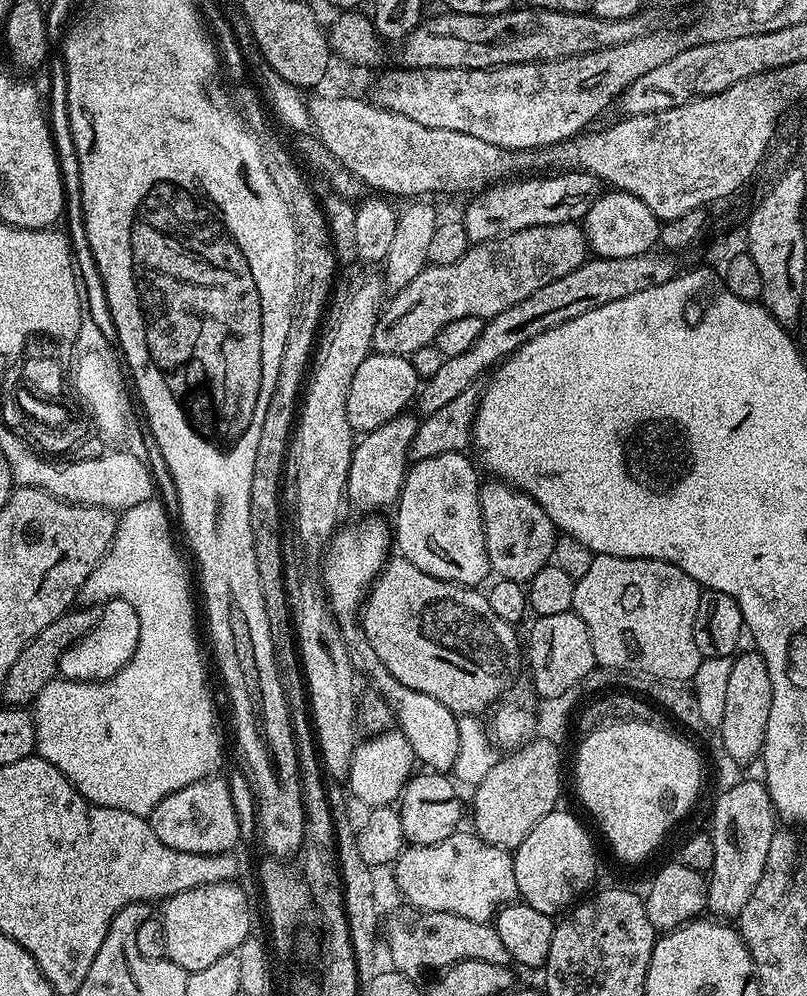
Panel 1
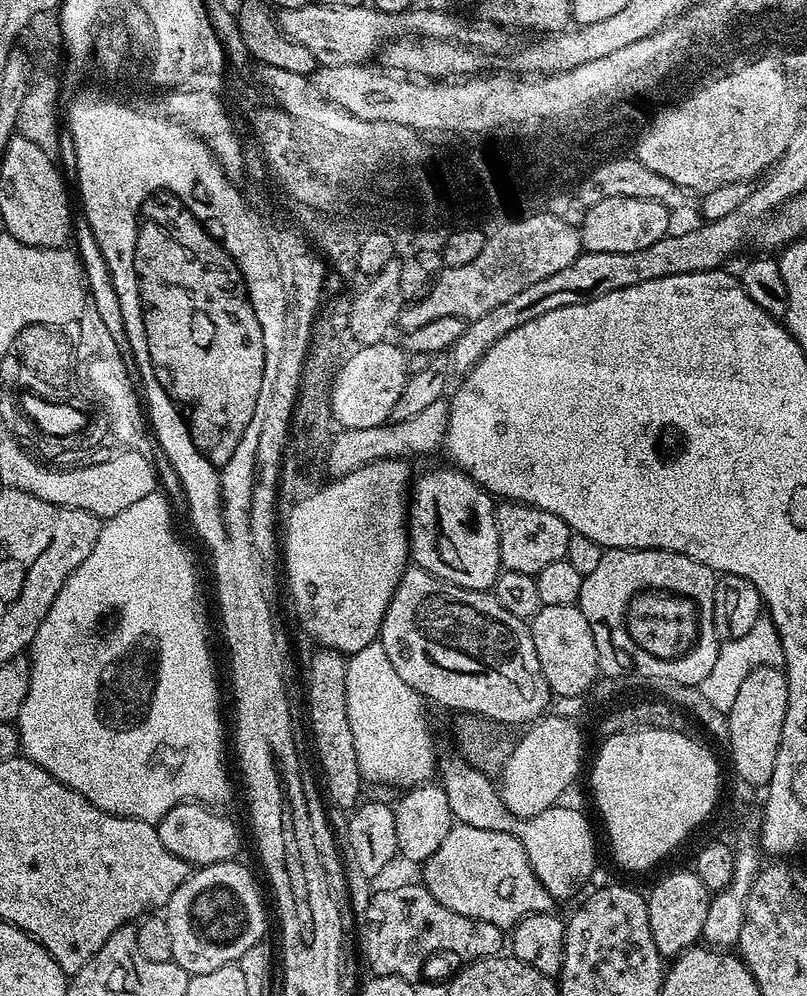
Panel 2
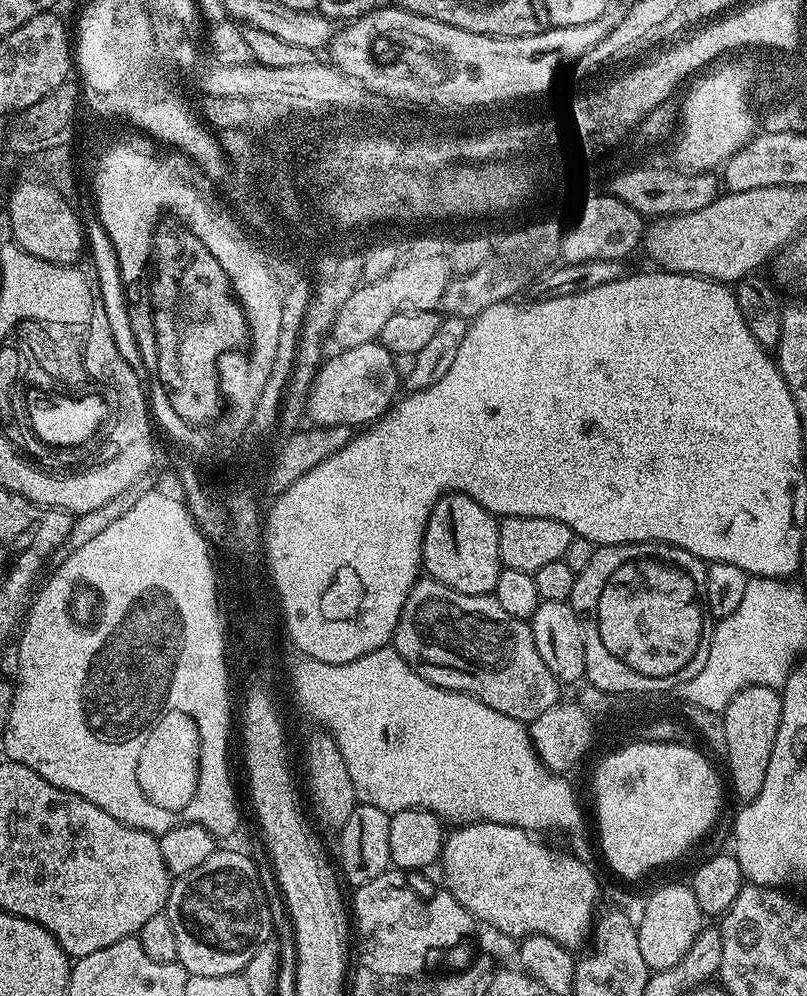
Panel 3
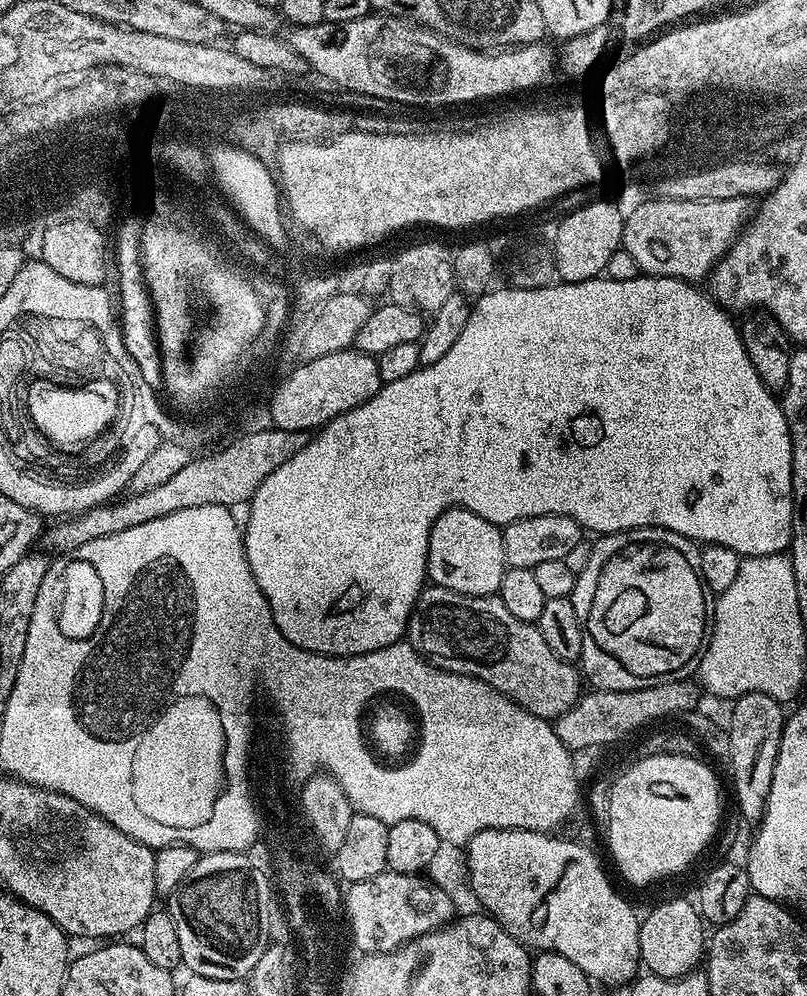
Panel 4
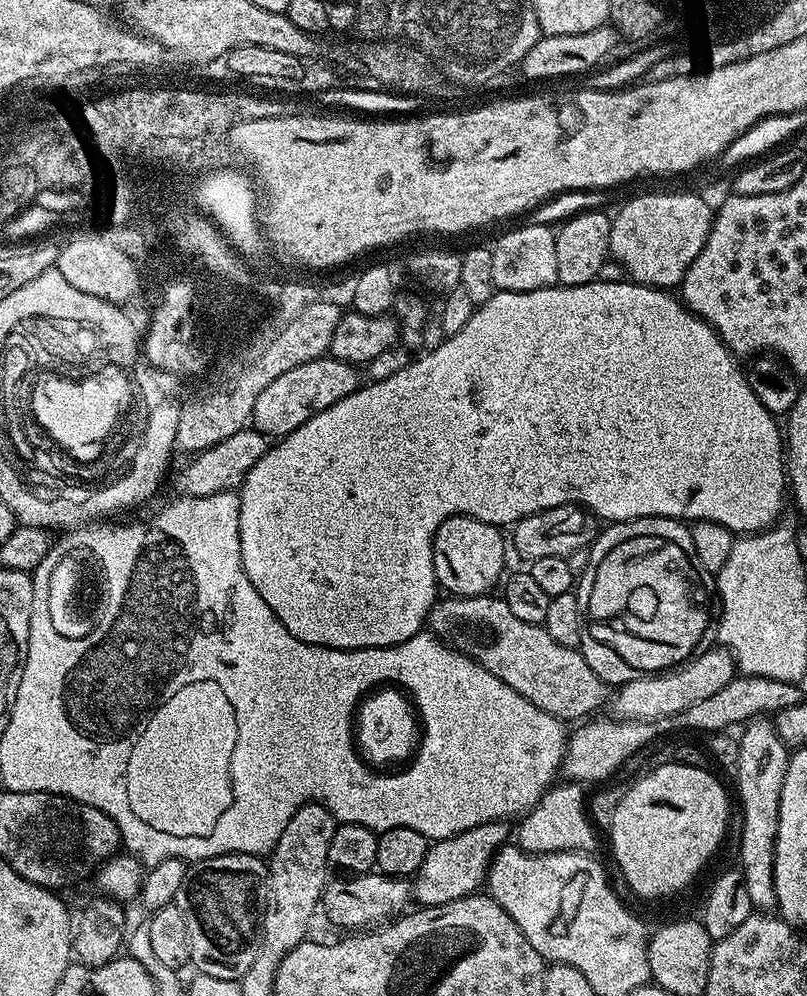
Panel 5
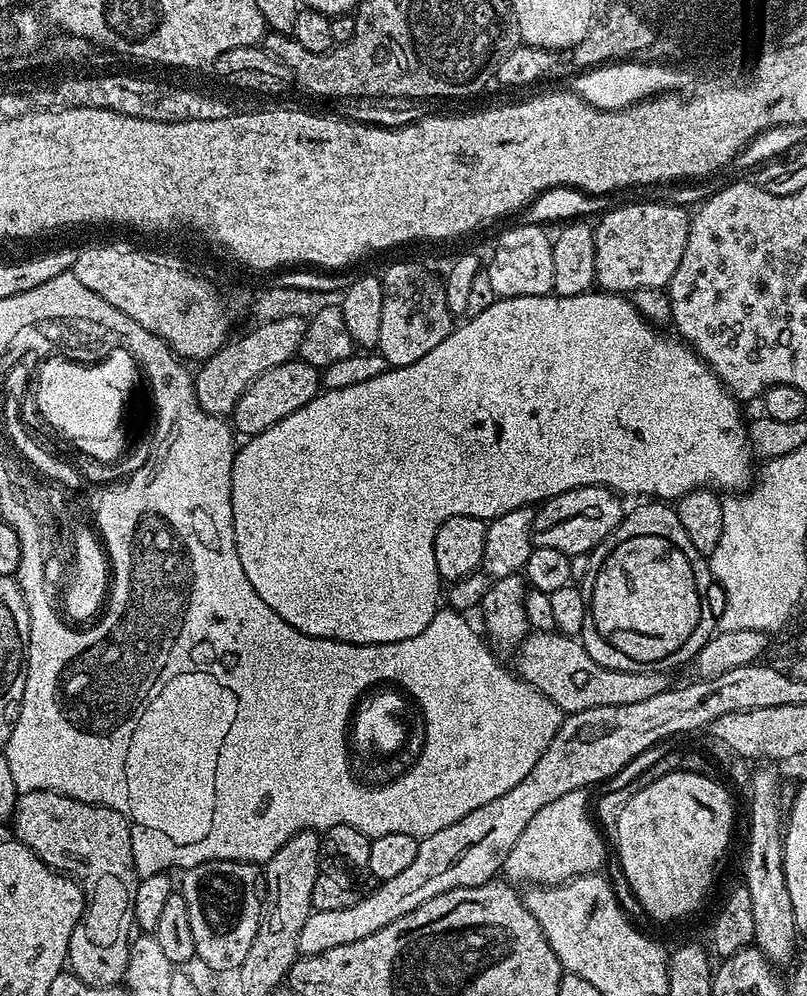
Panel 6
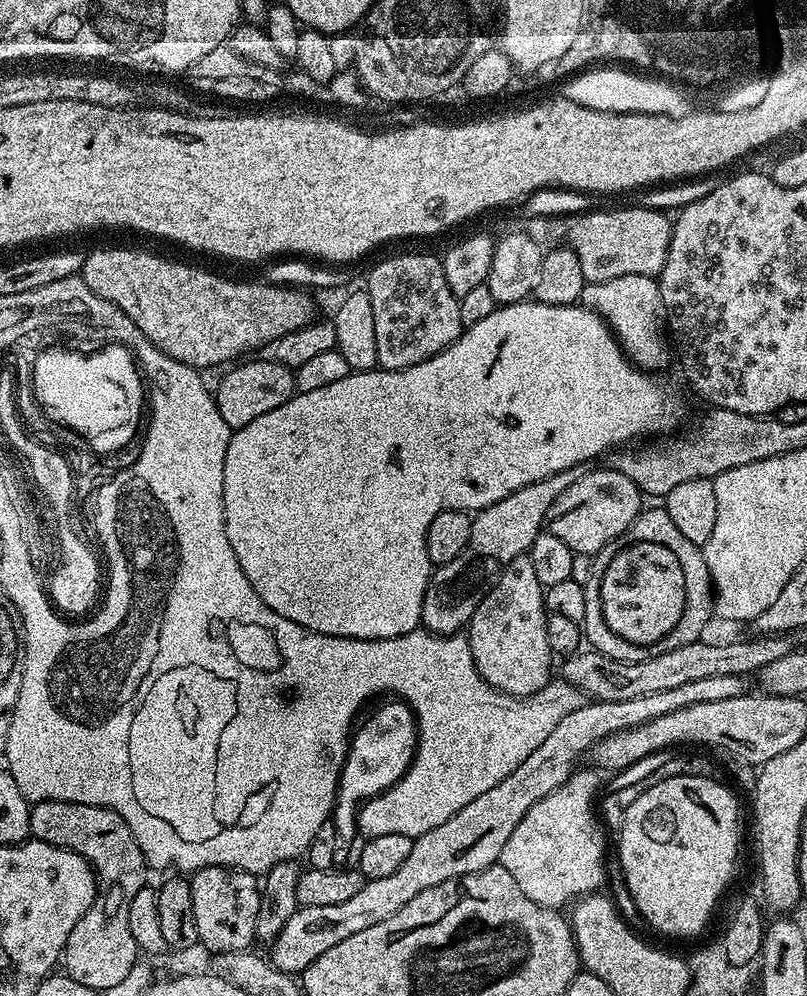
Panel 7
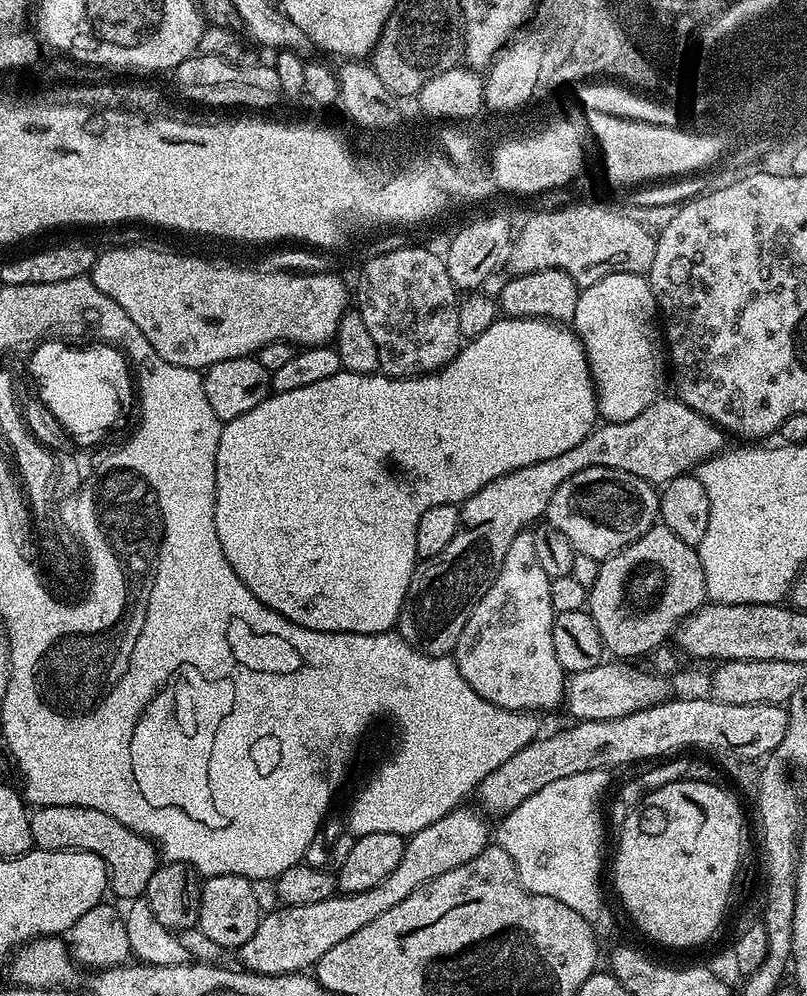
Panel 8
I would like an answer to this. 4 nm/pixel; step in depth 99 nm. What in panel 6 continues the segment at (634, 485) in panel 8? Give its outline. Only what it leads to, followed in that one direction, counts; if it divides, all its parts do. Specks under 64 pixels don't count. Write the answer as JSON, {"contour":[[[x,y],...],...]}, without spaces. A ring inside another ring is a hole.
{"contour":[[[582,486],[574,490],[566,490],[554,498],[543,501],[535,509],[532,517],[532,543],[535,547],[550,546],[554,550],[562,550],[562,554],[574,557],[583,552],[591,553],[610,533],[620,525],[621,497],[609,488]]]}

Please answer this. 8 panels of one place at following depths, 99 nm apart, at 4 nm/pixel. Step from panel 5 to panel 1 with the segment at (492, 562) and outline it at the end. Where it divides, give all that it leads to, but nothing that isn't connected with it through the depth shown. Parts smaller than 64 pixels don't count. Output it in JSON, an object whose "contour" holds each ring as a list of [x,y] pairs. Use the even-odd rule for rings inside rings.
{"contour":[[[464,452],[438,454],[434,458],[415,461],[404,474],[404,485],[400,488],[400,499],[394,505],[394,544],[399,555],[405,556],[418,570],[451,584],[480,586],[490,576],[488,551],[484,537],[484,523],[480,509],[481,477],[476,477],[477,465],[467,460]]]}

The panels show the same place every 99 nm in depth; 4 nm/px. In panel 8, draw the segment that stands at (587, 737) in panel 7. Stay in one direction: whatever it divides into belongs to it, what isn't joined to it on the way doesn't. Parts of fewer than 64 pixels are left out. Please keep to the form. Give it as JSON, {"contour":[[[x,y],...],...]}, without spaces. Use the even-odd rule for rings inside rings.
{"contour":[[[467,807],[447,812],[438,818],[438,822],[430,822],[426,830],[418,830],[407,837],[398,866],[386,874],[378,886],[370,886],[370,890],[365,892],[350,892],[331,896],[322,902],[310,902],[310,906],[280,906],[269,916],[268,913],[261,915],[258,930],[254,930],[254,934],[250,934],[238,950],[238,956],[244,963],[241,965],[259,976],[303,973],[316,965],[326,950],[338,946],[338,942],[350,938],[350,934],[362,930],[362,926],[374,922],[374,918],[386,914],[386,910],[398,906],[402,898],[410,898],[414,890],[426,886],[426,882],[438,878],[438,874],[446,874],[446,870],[454,870],[454,866],[462,866],[470,862],[470,858],[478,858],[478,854],[489,847],[490,824],[488,828],[489,821],[475,807]]]}

